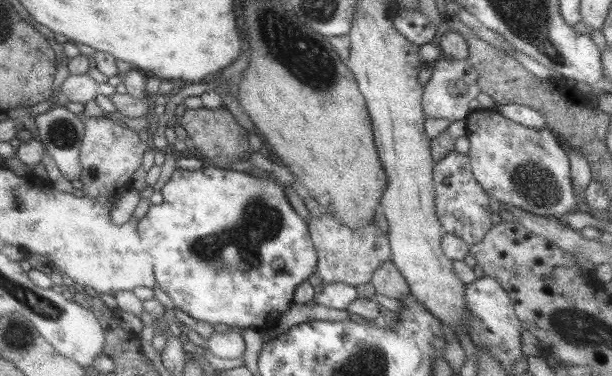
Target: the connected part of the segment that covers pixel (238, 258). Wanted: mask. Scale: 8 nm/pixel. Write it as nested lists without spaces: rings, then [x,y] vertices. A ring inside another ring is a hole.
[[[206,165],[194,171],[183,169],[174,169],[169,180],[160,188],[162,203],[151,204],[148,212],[137,221],[136,231],[143,249],[152,258],[152,272],[156,285],[161,291],[170,297],[174,306],[182,312],[196,320],[214,323],[226,324],[230,328],[238,326],[240,328],[259,328],[269,329],[276,323],[276,318],[288,310],[288,306],[293,302],[294,289],[307,280],[307,278],[316,271],[317,254],[306,226],[306,222],[300,215],[290,207],[289,201],[284,194],[284,189],[280,183],[274,183],[272,174],[266,178],[254,178],[244,171],[234,171],[232,169],[222,169],[218,166]]]

